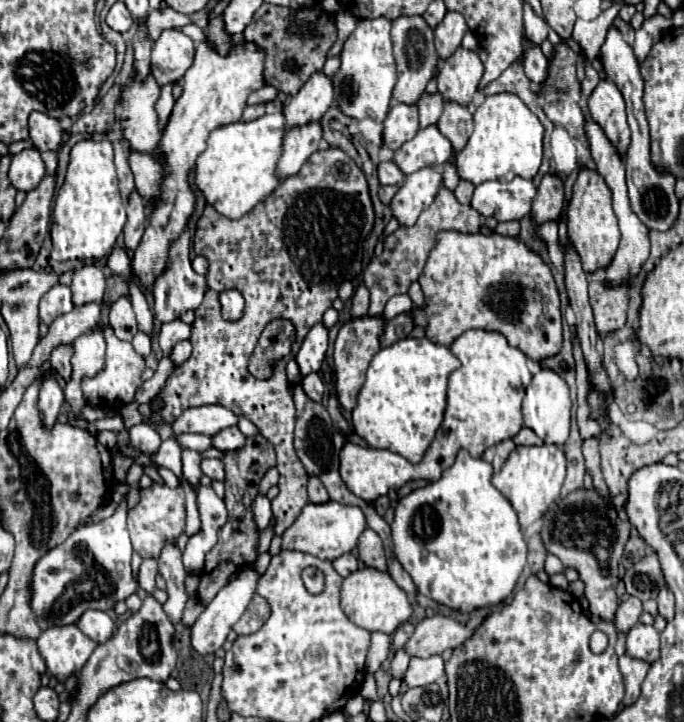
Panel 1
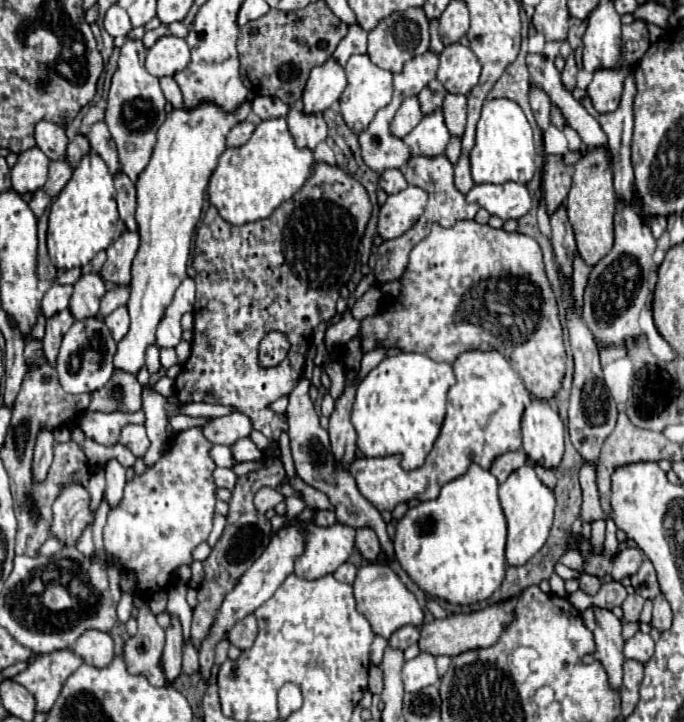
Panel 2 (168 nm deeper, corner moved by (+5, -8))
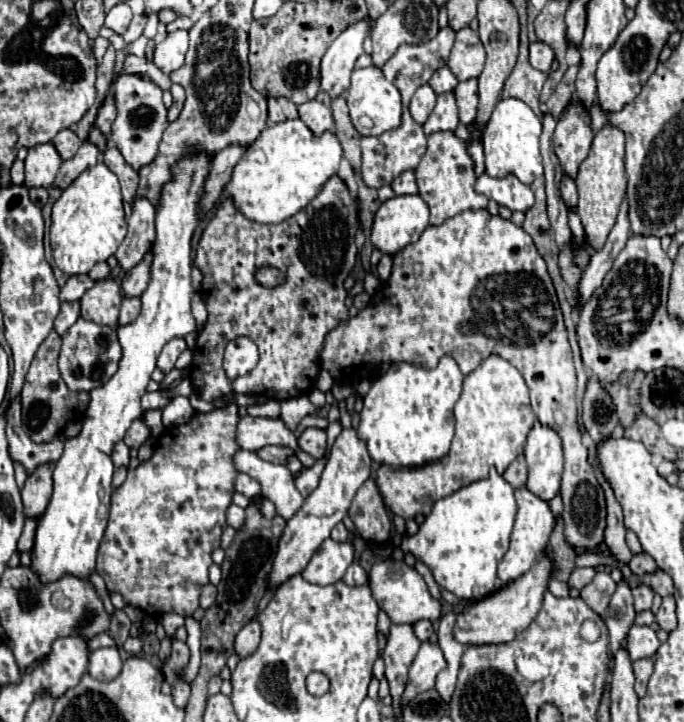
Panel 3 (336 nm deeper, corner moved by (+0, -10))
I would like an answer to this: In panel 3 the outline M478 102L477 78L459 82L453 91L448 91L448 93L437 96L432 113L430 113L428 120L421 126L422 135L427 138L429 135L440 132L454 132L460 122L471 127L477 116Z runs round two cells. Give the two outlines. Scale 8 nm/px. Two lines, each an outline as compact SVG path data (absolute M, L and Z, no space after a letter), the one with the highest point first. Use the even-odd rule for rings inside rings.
M477 78L461 81L453 90L459 121L471 127L477 116L479 102Z
M453 91L437 96L435 107L428 120L422 124L422 135L426 136L440 132L454 132L458 127L459 115Z

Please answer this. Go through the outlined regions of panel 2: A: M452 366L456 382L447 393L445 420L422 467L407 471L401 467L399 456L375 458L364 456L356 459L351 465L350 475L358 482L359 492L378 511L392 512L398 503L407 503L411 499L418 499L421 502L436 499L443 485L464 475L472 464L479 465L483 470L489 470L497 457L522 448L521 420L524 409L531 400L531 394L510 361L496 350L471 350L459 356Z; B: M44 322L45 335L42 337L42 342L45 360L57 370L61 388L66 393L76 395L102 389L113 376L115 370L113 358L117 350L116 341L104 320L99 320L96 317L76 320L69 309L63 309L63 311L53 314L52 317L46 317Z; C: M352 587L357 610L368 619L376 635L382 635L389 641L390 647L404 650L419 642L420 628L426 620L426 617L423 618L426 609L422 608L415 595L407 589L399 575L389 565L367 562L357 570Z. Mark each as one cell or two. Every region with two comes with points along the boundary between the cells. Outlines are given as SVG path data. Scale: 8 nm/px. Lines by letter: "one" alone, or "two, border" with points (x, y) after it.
A: one
B: two, border (76, 320), (62, 335), (54, 365)
C: two, border (419, 628), (410, 623), (405, 624), (398, 628), (388, 640)

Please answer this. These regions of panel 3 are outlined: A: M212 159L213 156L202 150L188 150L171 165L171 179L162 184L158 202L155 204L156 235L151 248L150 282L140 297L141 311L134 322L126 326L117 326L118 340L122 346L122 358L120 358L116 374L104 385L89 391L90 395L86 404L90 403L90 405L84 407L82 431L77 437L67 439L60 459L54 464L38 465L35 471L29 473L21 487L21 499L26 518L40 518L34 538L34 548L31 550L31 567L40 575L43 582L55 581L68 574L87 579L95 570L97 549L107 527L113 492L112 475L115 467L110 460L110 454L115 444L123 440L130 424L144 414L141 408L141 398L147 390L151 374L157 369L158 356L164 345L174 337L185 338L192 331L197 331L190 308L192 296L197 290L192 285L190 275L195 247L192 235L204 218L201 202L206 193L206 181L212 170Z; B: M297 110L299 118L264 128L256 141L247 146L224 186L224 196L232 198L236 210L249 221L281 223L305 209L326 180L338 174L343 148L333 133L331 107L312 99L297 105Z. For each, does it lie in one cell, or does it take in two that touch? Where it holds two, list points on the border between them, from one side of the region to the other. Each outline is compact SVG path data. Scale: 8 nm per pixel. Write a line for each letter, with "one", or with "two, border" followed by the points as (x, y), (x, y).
A: two, border (53, 464), (51, 496), (40, 518)
B: two, border (299, 117), (316, 136), (327, 130), (332, 132)

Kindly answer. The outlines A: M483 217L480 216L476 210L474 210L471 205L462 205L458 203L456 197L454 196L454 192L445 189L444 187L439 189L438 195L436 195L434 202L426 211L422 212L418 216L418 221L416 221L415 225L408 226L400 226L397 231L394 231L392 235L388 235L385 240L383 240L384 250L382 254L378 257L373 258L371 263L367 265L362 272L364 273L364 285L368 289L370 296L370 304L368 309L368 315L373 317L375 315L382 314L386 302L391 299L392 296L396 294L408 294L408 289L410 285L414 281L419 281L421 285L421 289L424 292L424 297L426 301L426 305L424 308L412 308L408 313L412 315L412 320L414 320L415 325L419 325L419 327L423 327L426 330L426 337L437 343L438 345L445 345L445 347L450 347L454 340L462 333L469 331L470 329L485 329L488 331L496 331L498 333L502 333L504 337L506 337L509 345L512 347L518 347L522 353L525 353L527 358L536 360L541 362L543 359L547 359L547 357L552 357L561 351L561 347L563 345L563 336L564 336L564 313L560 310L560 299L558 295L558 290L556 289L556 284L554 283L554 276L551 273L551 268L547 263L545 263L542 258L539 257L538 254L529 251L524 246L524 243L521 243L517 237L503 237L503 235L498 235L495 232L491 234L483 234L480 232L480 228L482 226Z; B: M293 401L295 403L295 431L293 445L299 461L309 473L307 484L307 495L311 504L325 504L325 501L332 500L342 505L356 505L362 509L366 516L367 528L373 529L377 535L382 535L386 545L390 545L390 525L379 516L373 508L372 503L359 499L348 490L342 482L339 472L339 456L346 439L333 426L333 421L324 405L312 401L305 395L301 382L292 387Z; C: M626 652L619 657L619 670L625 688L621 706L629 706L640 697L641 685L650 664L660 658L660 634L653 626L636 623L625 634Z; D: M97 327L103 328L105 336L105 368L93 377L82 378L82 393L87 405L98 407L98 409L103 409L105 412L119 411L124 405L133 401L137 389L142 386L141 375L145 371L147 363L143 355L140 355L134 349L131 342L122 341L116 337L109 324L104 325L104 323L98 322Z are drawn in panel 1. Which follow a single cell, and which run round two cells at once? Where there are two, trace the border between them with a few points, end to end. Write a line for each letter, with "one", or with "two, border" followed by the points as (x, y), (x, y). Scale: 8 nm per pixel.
A: two, border (479, 232), (465, 233), (455, 230), (442, 230), (434, 238), (434, 245), (417, 280)
B: two, border (309, 475), (315, 474), (321, 480), (329, 499)
C: two, border (625, 654), (645, 660), (649, 664)
D: one

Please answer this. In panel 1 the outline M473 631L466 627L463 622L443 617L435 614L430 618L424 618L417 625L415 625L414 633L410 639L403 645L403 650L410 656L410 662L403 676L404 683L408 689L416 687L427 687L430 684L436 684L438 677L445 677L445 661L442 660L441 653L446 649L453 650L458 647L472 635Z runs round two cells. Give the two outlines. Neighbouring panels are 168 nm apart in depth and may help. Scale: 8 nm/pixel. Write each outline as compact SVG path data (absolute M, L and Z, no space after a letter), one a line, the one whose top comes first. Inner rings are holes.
M435 614L415 625L414 633L403 645L403 650L410 658L432 657L462 645L472 633L463 622Z
M438 654L427 658L411 658L403 679L408 689L412 689L436 684L440 675L441 678L445 677L445 661Z

